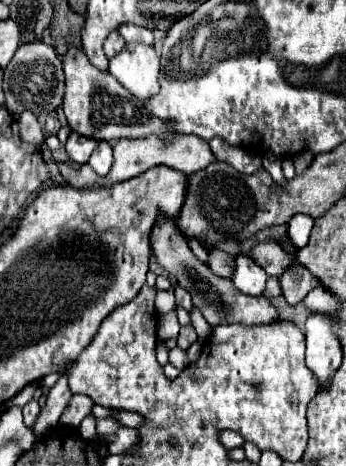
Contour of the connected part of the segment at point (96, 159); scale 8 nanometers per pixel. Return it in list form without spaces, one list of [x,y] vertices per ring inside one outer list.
[[[98,142],[98,148],[92,152],[88,164],[94,168],[96,174],[108,174],[112,166],[112,146],[108,142]]]

